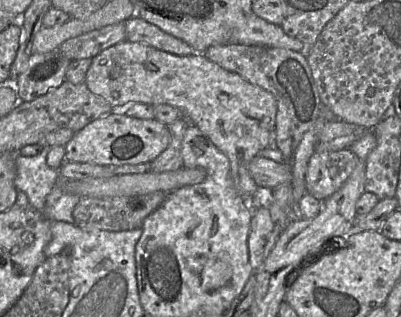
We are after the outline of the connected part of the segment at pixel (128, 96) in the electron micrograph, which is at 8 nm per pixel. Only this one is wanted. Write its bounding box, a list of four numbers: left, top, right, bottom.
[84,40,277,209]

